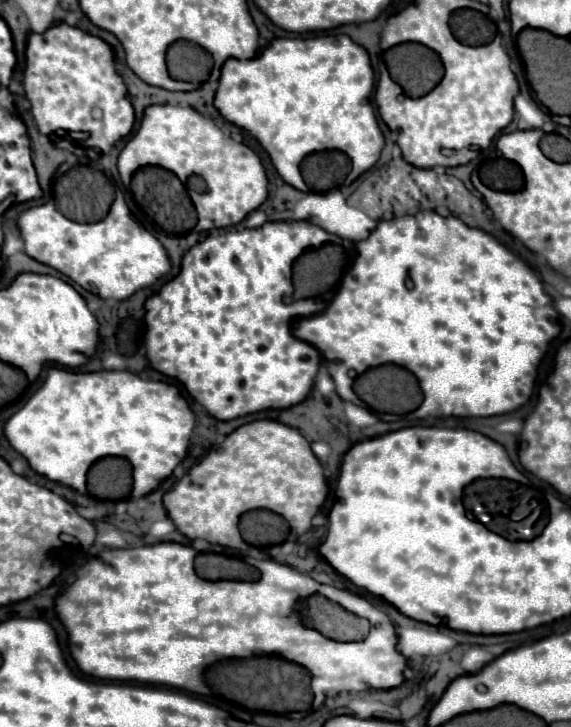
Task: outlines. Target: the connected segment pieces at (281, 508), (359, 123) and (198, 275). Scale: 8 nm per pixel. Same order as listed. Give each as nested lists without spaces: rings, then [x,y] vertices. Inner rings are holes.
[[[254,420],[238,430],[234,430],[214,452],[202,458],[200,464],[194,466],[194,472],[188,472],[166,496],[164,506],[168,516],[174,520],[176,528],[188,538],[204,538],[212,544],[228,546],[228,548],[248,554],[252,546],[246,543],[239,532],[238,523],[242,514],[254,510],[270,510],[286,518],[291,531],[300,536],[312,528],[312,518],[320,512],[328,496],[328,484],[324,476],[324,468],[320,460],[314,456],[310,442],[286,424],[274,420]]]
[[[346,34],[318,38],[276,38],[252,60],[226,60],[222,66],[216,108],[236,126],[248,130],[268,150],[282,179],[302,192],[330,192],[350,186],[380,158],[384,136],[370,104],[374,70],[366,48]]]
[[[294,220],[294,222],[268,221],[264,226],[250,228],[250,230],[236,226],[236,229],[231,229],[223,234],[214,236],[214,238],[206,238],[204,242],[196,244],[184,256],[180,274],[174,280],[170,280],[168,284],[164,284],[162,290],[158,292],[158,296],[148,298],[148,302],[146,302],[146,348],[148,348],[148,360],[150,360],[150,364],[156,370],[160,370],[162,374],[180,380],[186,386],[186,390],[190,392],[190,396],[194,400],[198,400],[218,420],[234,420],[238,416],[254,414],[254,412],[260,412],[260,410],[284,410],[284,408],[290,408],[292,404],[300,404],[300,400],[304,400],[308,396],[308,392],[312,390],[312,386],[314,386],[314,378],[318,374],[322,356],[320,356],[320,352],[312,344],[302,342],[302,340],[298,340],[298,338],[292,336],[292,332],[290,332],[290,320],[314,316],[314,314],[318,314],[318,312],[322,312],[326,308],[326,302],[324,300],[318,300],[314,296],[320,296],[320,294],[326,294],[328,290],[332,290],[340,282],[340,278],[344,276],[344,272],[350,266],[350,256],[348,256],[346,248],[340,246],[340,242],[342,240],[336,234],[324,232],[324,228],[320,228],[320,226],[312,224],[312,222],[306,222],[306,220],[298,220],[296,222]],[[326,242],[334,242],[332,248],[324,248],[324,252],[312,252],[312,256],[300,256],[304,250],[322,246]]]

